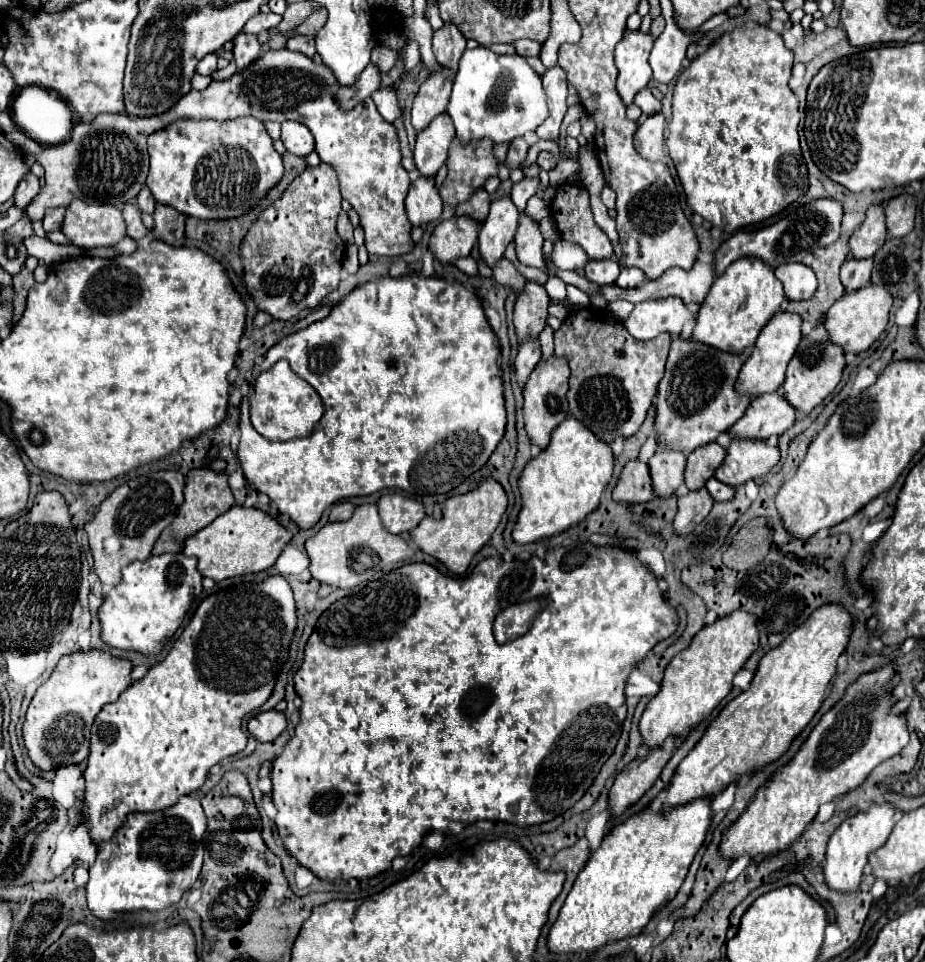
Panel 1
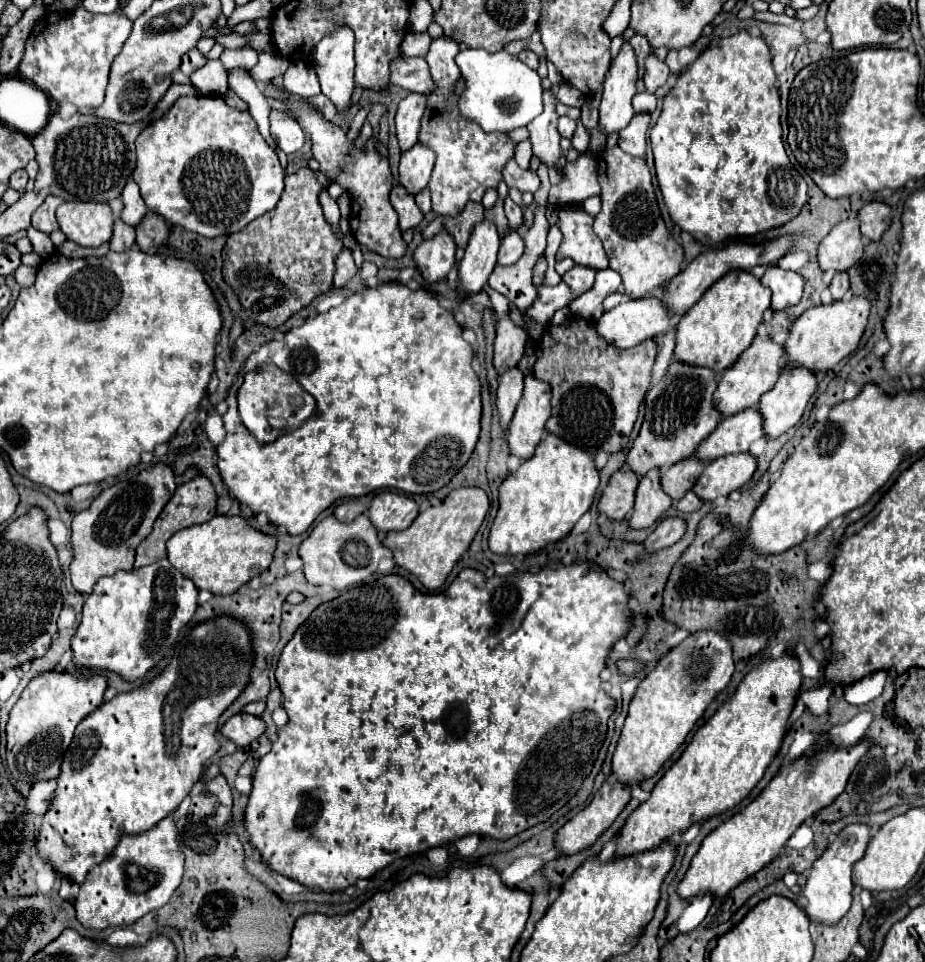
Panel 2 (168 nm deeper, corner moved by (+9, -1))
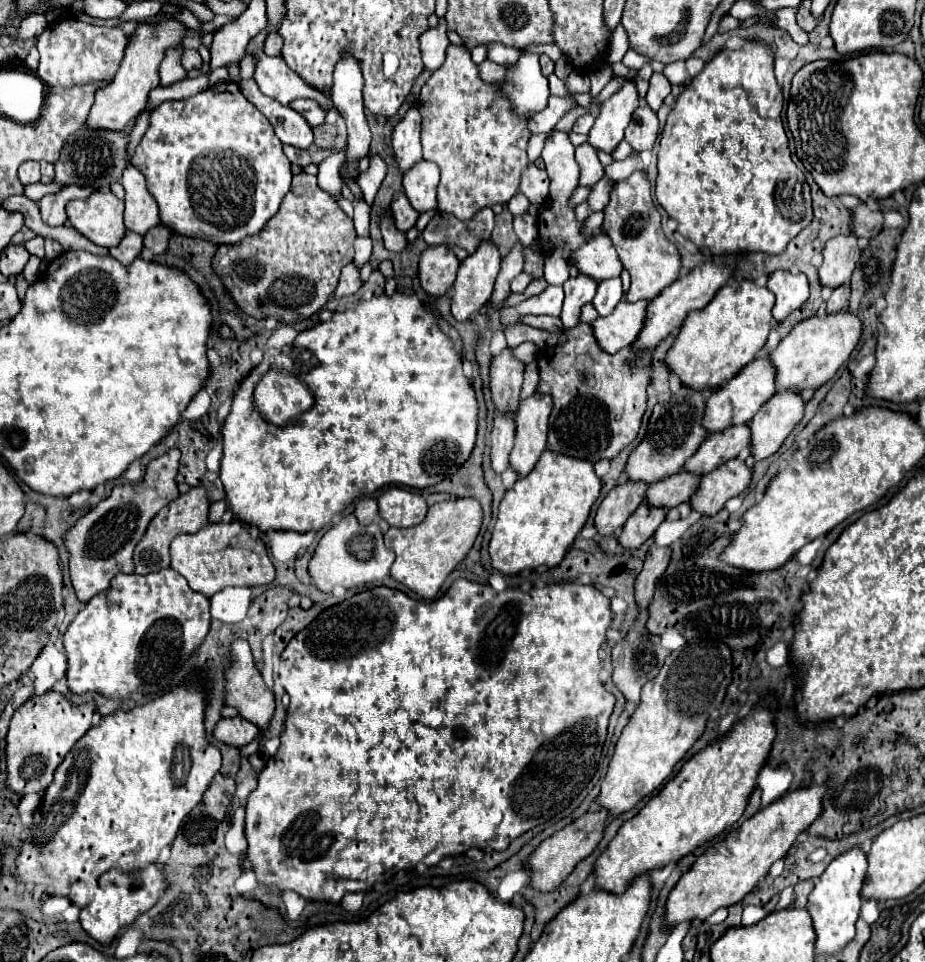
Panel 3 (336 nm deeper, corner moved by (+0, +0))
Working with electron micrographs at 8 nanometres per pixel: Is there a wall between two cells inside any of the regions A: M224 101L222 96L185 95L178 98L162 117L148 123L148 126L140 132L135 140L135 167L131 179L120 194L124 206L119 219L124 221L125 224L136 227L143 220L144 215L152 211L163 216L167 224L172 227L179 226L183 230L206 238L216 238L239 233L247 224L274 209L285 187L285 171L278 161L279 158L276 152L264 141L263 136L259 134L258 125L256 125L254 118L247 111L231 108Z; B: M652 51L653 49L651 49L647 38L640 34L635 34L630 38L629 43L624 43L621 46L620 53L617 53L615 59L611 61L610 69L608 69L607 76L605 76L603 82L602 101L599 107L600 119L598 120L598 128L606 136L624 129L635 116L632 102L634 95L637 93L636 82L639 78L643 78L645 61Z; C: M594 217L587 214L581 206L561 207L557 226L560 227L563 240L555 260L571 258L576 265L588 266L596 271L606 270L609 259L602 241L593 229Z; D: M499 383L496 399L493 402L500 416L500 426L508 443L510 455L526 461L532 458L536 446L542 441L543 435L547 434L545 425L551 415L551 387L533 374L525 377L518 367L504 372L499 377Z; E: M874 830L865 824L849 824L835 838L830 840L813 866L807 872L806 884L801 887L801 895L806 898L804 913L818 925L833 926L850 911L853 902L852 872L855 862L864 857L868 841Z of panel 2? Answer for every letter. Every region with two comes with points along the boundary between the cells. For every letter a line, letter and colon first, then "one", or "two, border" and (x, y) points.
A: two, border (131, 179), (138, 186), (139, 194), (148, 211)
B: two, border (629, 43), (634, 51), (639, 77)
C: one
D: two, border (525, 377), (522, 383), (520, 398), (505, 434)
E: one

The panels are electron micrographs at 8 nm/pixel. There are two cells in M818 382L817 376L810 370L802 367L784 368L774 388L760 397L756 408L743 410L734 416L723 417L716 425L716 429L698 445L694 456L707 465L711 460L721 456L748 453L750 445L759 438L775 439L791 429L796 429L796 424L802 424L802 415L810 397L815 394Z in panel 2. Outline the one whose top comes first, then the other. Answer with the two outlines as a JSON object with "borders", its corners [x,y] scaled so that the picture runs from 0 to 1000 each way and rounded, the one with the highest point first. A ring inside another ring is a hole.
{"borders":[[[[867,381],[848,383],[844,386],[837,403],[822,413],[822,418],[817,423],[824,431],[825,448],[828,456],[842,455],[849,449],[861,446],[861,441],[867,441],[867,431],[877,415],[876,413],[881,410],[884,397],[885,395],[881,389]]],[[[814,423],[794,432],[782,433],[752,467],[750,474],[764,483],[779,474],[808,470],[811,463],[826,455],[825,436]]]]}

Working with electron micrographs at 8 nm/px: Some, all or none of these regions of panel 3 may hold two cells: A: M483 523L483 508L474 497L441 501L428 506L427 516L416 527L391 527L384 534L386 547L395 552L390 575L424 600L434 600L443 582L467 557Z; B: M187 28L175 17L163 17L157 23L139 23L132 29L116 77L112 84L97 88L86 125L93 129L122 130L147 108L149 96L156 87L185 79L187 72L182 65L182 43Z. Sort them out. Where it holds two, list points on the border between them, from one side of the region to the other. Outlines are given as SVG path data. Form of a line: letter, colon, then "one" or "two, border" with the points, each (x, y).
A: one
B: two, border (181, 46), (170, 48), (161, 59), (158, 69), (160, 84)

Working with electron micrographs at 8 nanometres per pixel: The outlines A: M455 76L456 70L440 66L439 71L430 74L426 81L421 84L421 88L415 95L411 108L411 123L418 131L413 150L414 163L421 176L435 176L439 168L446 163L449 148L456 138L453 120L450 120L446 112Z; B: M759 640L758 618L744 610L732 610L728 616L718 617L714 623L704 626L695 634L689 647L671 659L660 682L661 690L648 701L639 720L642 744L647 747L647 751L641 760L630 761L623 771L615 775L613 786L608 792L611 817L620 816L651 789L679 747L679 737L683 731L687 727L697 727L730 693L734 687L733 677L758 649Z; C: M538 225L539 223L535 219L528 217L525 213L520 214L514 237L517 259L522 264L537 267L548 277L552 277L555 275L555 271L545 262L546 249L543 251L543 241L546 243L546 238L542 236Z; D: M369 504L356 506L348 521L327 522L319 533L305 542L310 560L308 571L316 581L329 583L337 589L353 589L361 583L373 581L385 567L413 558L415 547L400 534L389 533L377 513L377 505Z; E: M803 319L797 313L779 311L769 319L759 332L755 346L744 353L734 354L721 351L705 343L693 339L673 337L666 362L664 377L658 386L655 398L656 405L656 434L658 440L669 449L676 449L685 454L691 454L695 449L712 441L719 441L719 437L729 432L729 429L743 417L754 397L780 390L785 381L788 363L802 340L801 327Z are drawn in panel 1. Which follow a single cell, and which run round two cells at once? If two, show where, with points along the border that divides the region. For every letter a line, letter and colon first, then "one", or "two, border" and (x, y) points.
A: two, border (445, 112), (437, 114), (418, 132)
B: two, border (679, 736), (671, 734), (656, 747), (647, 748)
C: one
D: one
E: two, border (751, 350), (738, 372), (735, 387), (739, 392), (748, 392), (753, 397)

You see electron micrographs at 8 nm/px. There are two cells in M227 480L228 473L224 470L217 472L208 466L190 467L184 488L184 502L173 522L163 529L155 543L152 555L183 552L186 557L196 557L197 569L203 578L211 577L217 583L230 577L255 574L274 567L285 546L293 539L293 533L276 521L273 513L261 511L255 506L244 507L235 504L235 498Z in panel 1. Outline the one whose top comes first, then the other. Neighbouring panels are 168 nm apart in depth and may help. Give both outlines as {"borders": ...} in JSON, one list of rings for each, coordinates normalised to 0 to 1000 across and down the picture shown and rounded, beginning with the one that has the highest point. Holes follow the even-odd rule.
{"borders":[[[[225,484],[205,485],[199,507],[199,522],[197,522],[195,529],[192,529],[187,543],[176,550],[172,560],[168,564],[164,577],[197,574],[203,558],[211,556],[211,554],[224,548],[240,533],[244,533],[254,524],[254,518],[245,499],[246,492],[242,489],[235,491]]],[[[252,524],[224,548],[203,558],[197,574],[201,579],[213,580],[213,591],[219,601],[228,600],[237,606],[249,600],[276,597],[296,589],[316,560],[317,554],[298,542],[295,533],[282,531],[276,526]]]]}

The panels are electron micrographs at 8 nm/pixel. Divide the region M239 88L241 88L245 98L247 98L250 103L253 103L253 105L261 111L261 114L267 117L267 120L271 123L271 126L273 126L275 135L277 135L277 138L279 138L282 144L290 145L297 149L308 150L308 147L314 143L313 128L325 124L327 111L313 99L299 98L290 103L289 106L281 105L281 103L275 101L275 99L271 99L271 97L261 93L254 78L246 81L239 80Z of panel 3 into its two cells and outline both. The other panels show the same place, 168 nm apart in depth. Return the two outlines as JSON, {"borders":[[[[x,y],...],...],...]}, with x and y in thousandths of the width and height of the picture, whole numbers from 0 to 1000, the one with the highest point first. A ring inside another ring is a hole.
{"borders":[[[[275,81],[258,83],[258,91],[265,102],[289,122],[305,150],[333,156],[333,153],[339,149],[339,136],[331,124],[316,111],[304,109],[297,103],[282,97]]],[[[319,103],[319,105],[314,107],[312,111],[316,111],[317,114],[325,119],[337,133],[351,129],[351,120],[354,119],[354,115],[338,103]]]]}

